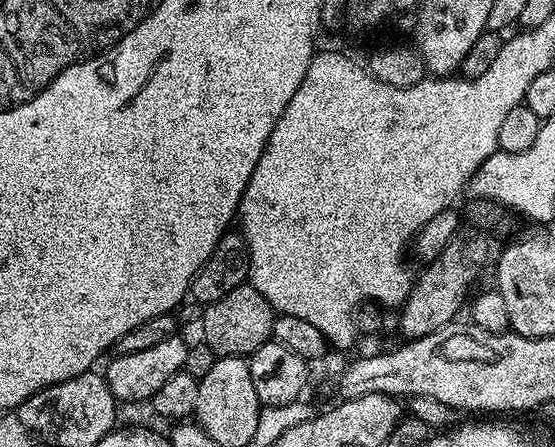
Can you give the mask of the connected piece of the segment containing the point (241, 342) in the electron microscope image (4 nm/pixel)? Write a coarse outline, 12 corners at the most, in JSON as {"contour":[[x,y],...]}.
{"contour":[[248,283],[204,306],[204,344],[248,358],[273,336],[275,310]]}

